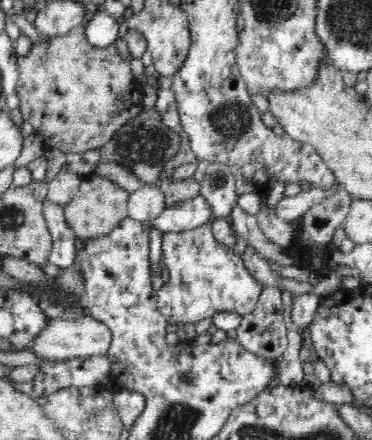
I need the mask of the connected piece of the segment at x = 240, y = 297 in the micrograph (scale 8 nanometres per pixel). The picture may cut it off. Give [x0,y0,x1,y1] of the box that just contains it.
[156,218,261,324]

